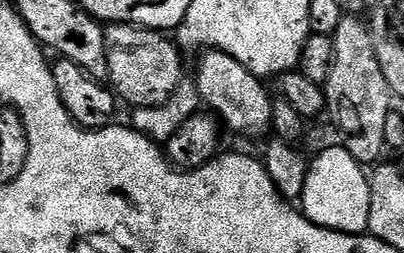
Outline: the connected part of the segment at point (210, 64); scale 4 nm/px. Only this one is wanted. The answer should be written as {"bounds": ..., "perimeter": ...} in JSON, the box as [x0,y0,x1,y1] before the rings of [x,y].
{"bounds":[195,50,274,135],"perimeter":[[[206,50],[197,67],[195,78],[196,94],[210,112],[216,113],[226,128],[239,134],[261,135],[270,130],[273,122],[274,96],[264,87],[258,76],[251,74],[246,67],[239,65],[235,57],[222,51]]]}

